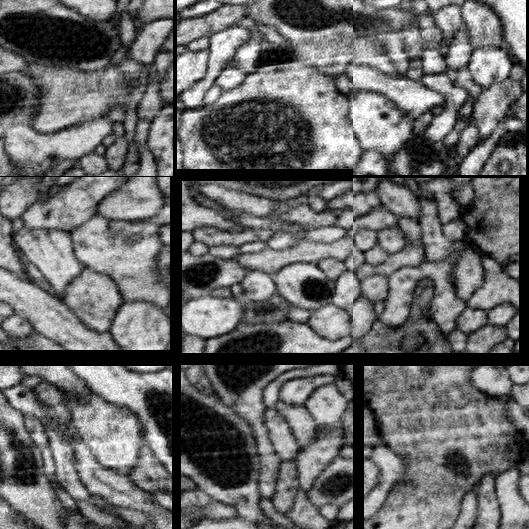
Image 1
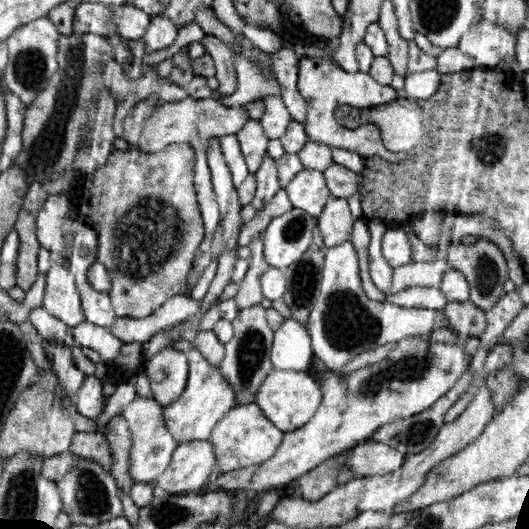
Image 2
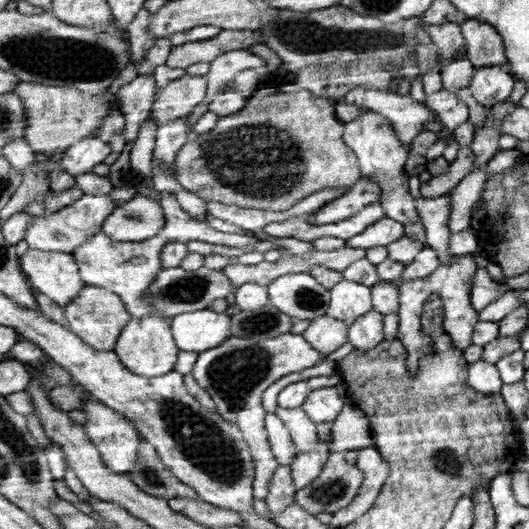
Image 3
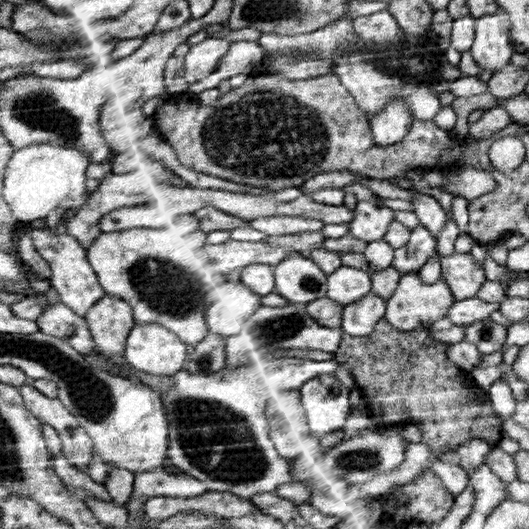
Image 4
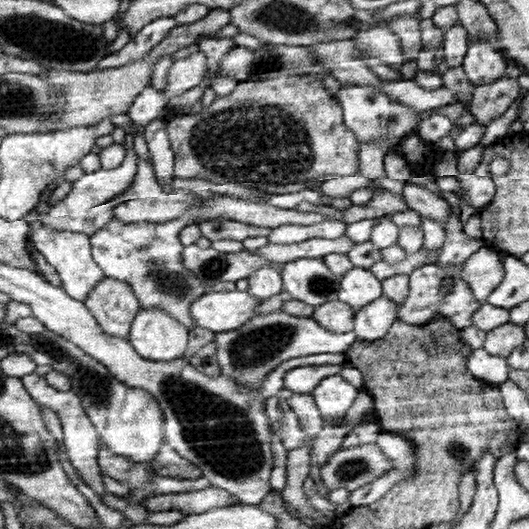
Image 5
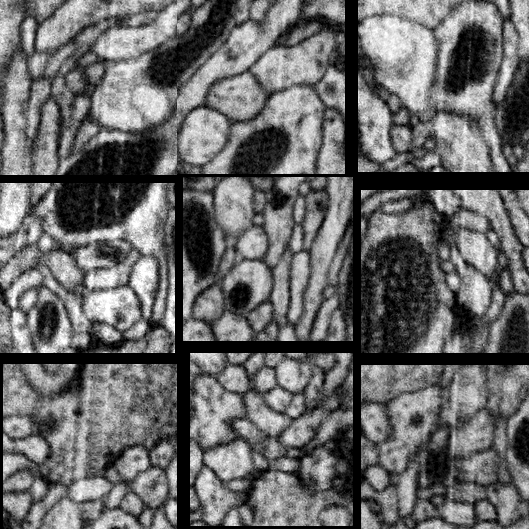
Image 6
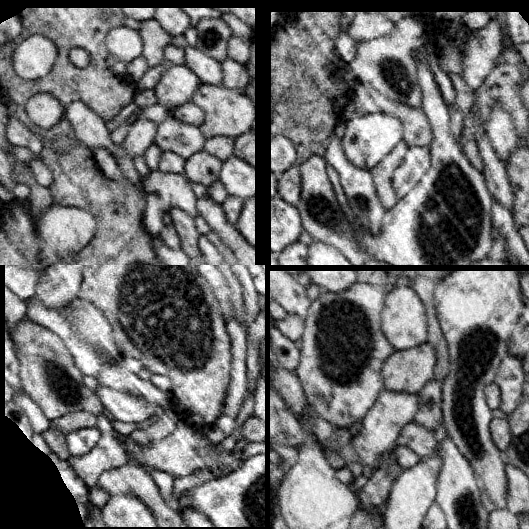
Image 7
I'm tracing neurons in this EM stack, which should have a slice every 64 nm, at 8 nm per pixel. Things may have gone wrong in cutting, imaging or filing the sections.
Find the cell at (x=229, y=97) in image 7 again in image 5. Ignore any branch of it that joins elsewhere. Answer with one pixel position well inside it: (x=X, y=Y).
(x=426, y=303)

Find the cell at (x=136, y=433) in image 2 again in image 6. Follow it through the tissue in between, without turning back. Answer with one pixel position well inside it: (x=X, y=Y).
(x=375, y=121)

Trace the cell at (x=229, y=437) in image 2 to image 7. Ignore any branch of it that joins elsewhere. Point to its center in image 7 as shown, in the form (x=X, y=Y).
(x=407, y=369)

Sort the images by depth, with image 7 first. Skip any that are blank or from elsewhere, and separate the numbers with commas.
7, 4, 6, 5, 1, 3, 2

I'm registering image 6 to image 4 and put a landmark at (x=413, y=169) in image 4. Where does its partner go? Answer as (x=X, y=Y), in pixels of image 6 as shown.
(x=340, y=426)

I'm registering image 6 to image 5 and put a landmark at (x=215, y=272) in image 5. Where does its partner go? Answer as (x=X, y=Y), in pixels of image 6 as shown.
(x=274, y=194)

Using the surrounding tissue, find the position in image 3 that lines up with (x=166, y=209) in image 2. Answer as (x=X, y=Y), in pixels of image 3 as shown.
(x=288, y=170)

